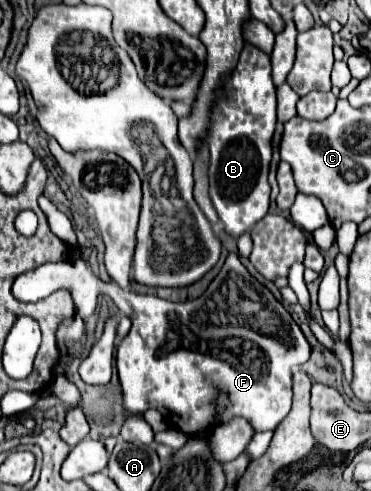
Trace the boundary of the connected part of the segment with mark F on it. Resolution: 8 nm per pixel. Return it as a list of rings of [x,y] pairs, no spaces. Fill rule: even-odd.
[[[231,252],[231,254],[227,256],[227,260],[225,260],[221,272],[219,272],[219,274],[215,276],[215,280],[209,284],[207,292],[205,292],[201,298],[191,300],[191,302],[179,302],[179,304],[175,304],[175,302],[161,300],[161,298],[157,298],[157,296],[141,296],[141,294],[123,290],[123,288],[120,288],[116,284],[114,285],[113,282],[104,283],[99,276],[95,276],[95,274],[89,270],[89,266],[87,266],[81,258],[71,258],[71,260],[67,260],[67,262],[55,262],[55,264],[43,264],[43,266],[31,270],[31,272],[25,272],[25,274],[17,276],[17,300],[19,300],[19,302],[37,302],[37,300],[43,300],[43,298],[47,298],[51,292],[57,290],[57,284],[75,284],[75,288],[73,288],[73,298],[75,298],[77,314],[79,314],[79,316],[91,316],[91,314],[95,312],[99,294],[109,294],[111,300],[115,302],[115,306],[117,306],[125,316],[129,316],[129,320],[131,320],[131,330],[129,330],[127,338],[123,338],[121,344],[117,346],[117,358],[115,358],[115,362],[117,362],[117,372],[119,372],[121,394],[123,394],[123,408],[125,408],[127,412],[131,412],[131,414],[145,414],[145,412],[151,410],[151,408],[153,408],[153,410],[159,410],[159,412],[163,414],[163,418],[169,420],[171,426],[179,428],[179,430],[181,430],[183,434],[187,434],[187,436],[195,436],[195,434],[207,432],[207,430],[211,430],[211,428],[215,428],[215,426],[227,424],[227,422],[229,422],[231,418],[235,418],[235,416],[241,416],[241,418],[249,420],[249,422],[251,422],[251,428],[255,428],[255,432],[275,430],[275,428],[283,422],[283,418],[289,414],[289,410],[291,410],[291,394],[293,394],[293,392],[291,392],[291,386],[293,386],[293,366],[305,364],[305,362],[311,358],[311,346],[309,346],[305,334],[301,332],[301,328],[297,326],[297,322],[293,320],[293,316],[289,314],[289,310],[273,296],[273,292],[271,292],[269,288],[265,288],[261,282],[257,282],[257,280],[249,274],[249,270],[239,262],[239,256],[237,256],[235,252]],[[221,394],[225,394],[225,396],[229,398],[229,406],[225,406],[225,408],[219,412],[217,400],[219,400]]]

